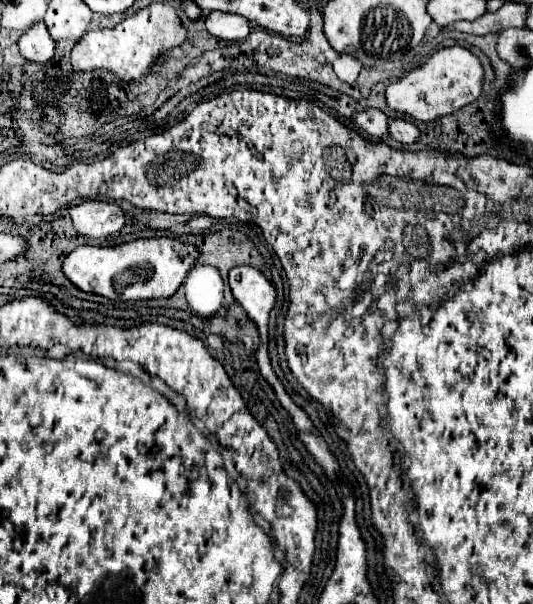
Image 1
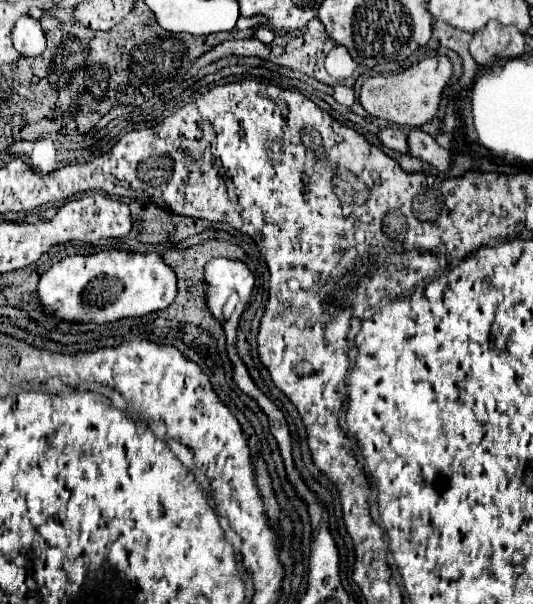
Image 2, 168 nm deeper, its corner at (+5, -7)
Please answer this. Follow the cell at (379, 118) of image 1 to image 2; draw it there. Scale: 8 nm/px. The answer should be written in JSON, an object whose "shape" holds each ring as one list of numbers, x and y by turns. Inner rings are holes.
{"shape":[[384,128,384,130,380,130,378,138,386,148,408,154,408,134,404,130,400,130,400,128]]}

